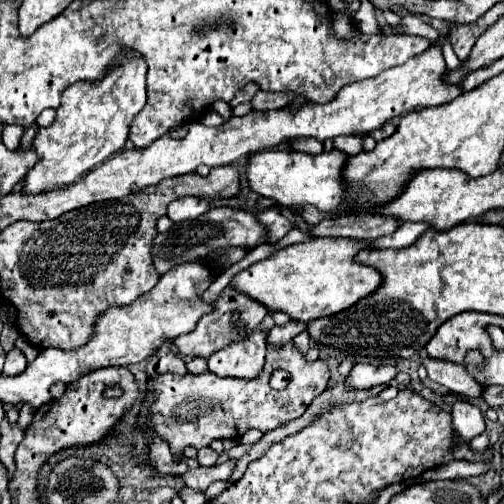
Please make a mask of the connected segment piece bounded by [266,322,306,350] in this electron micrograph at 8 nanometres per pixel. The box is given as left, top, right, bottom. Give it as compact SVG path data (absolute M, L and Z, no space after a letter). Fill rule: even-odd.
M288 322L286 326L274 326L268 336L266 336L266 346L272 350L280 350L284 348L284 344L288 344L294 336L298 336L302 330L306 328L306 324L302 322Z

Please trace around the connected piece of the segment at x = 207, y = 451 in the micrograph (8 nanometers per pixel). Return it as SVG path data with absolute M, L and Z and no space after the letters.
M210 446L198 450L198 462L200 462L200 466L214 466L216 460L218 460L218 452L212 450Z

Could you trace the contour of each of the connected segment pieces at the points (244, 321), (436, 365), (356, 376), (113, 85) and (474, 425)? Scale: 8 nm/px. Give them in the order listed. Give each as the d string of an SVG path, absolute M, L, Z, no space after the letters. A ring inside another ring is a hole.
M228 286L228 288L224 288L224 292L220 294L220 298L216 300L214 310L210 314L202 316L192 332L178 336L174 340L174 344L178 346L178 352L180 352L182 358L190 358L190 360L204 358L206 360L214 352L230 346L230 344L234 344L238 340L244 340L246 336L250 336L258 328L258 324L264 320L266 314L268 314L268 310L262 304L254 302L248 296L242 296L240 292L236 292L236 290L232 290Z
M430 356L424 358L424 368L428 370L428 378L446 386L452 392L458 392L466 398L476 398L482 394L482 386L466 372L464 366L456 366L444 360L434 360Z
M356 364L344 384L352 390L370 390L380 384L390 384L396 376L396 366L372 366L372 364Z
M122 48L122 60L106 70L102 80L76 82L62 94L62 102L56 108L56 120L40 128L32 148L40 160L24 176L22 192L42 194L46 190L74 184L88 170L106 162L116 154L126 138L132 118L146 104L146 60L130 48Z
M456 402L452 406L452 432L458 442L468 444L484 432L484 416L470 402Z

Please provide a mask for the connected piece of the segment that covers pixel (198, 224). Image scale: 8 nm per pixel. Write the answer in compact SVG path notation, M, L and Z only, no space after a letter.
M212 208L196 220L176 222L170 228L170 232L158 234L154 240L154 266L160 274L164 274L172 266L204 258L216 248L228 248L228 246L256 248L266 240L268 240L268 230L258 222L258 218L252 212L244 208Z

